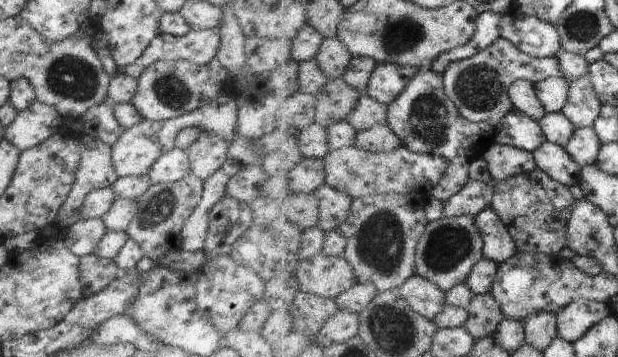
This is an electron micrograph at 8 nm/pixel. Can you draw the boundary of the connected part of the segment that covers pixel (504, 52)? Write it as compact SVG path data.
M505 37L495 42L491 48L478 51L471 58L453 62L444 74L447 94L459 107L461 114L473 122L491 122L496 127L502 124L507 114L517 110L510 97L515 82L529 80L537 84L549 78L561 77L565 77L565 72L559 58L531 56Z

